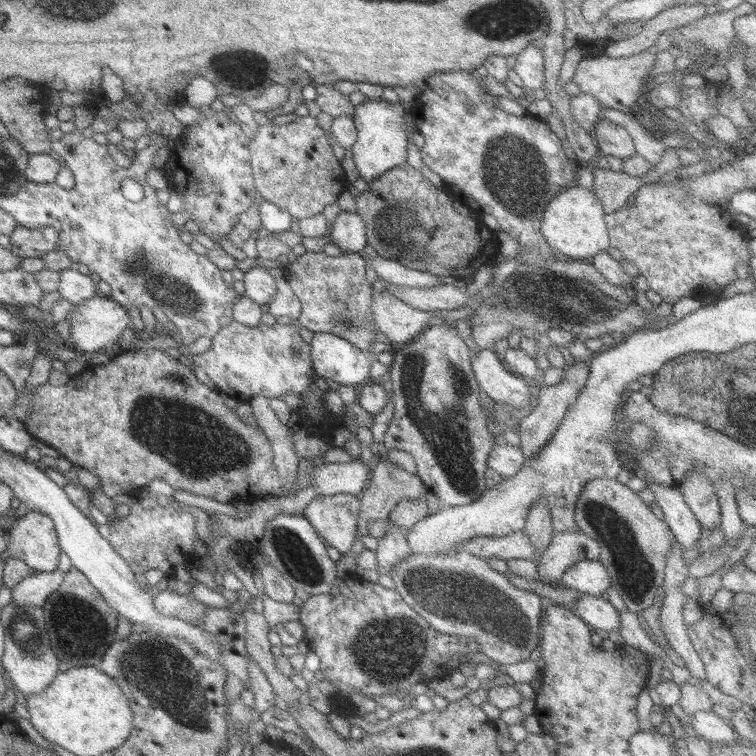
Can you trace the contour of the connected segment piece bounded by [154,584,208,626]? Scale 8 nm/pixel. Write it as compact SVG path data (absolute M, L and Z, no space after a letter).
M167 584L161 586L154 598L154 609L164 617L184 620L198 626L206 614L206 606L194 601L192 594L181 595Z

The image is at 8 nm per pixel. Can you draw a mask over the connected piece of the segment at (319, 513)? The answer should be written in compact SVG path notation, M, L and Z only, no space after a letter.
M332 495L317 497L304 508L304 517L322 540L342 555L358 538L357 516L360 496Z

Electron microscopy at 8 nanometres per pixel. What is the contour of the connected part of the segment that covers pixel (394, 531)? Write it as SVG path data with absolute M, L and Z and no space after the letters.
M389 520L389 528L387 529L389 530L387 535L378 538L375 554L378 559L378 573L392 576L390 570L413 553L407 543L404 530L398 528L391 520Z

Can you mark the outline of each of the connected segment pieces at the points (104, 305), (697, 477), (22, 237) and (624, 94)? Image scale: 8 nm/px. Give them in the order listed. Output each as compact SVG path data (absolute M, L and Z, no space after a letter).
M96 296L73 305L65 319L69 324L66 345L81 353L104 352L105 348L118 343L125 328L134 328L128 311L108 297Z
M700 472L687 474L680 486L685 503L706 530L719 527L721 508L713 485Z
M16 226L9 236L10 250L20 258L40 258L48 252L56 251L60 234L54 228L24 228Z
M648 51L624 58L608 58L603 54L584 57L574 74L574 84L580 93L596 97L604 109L622 111L628 107L636 108L645 100L646 80L650 78L650 68L654 61L655 55Z

